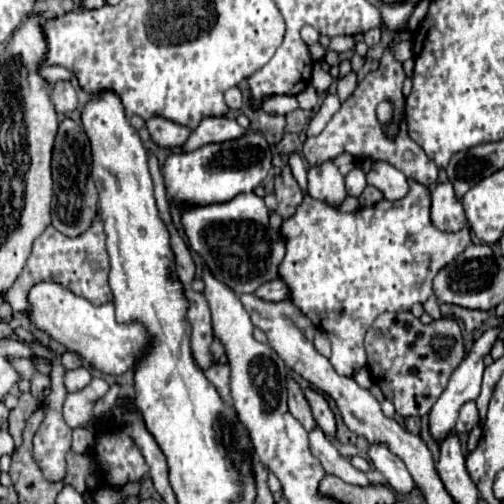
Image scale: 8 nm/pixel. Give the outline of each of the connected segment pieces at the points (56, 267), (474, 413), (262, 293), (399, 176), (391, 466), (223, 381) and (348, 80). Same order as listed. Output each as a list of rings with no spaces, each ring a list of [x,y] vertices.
[[[96,218],[96,224],[84,232],[84,236],[78,236],[76,240],[68,240],[64,234],[56,232],[56,228],[48,226],[42,236],[36,238],[32,254],[22,270],[22,274],[16,278],[12,288],[6,292],[6,302],[14,308],[24,312],[28,308],[28,288],[36,280],[56,280],[70,288],[74,294],[90,300],[92,304],[106,304],[112,300],[112,292],[108,286],[108,254],[106,254],[106,236],[102,230],[102,220]]]
[[[468,402],[460,408],[460,416],[456,420],[456,432],[470,432],[478,424],[478,410],[474,402]]]
[[[276,278],[268,284],[262,284],[258,290],[256,290],[256,296],[266,300],[266,302],[282,302],[288,298],[288,286],[284,284],[284,280]]]
[[[374,162],[370,172],[366,174],[366,180],[368,180],[368,184],[376,186],[384,194],[386,200],[392,200],[392,202],[402,200],[410,190],[408,178],[400,170],[392,168],[392,164],[376,164]]]
[[[380,444],[380,446],[370,446],[368,448],[368,456],[372,460],[372,464],[376,466],[378,472],[382,472],[382,476],[388,480],[388,484],[398,492],[398,494],[410,494],[416,484],[408,472],[408,468],[404,466],[404,462],[394,456],[388,446]]]
[[[214,364],[212,368],[204,370],[204,374],[216,386],[220,396],[224,396],[224,400],[230,400],[230,366],[228,364]]]
[[[354,70],[350,74],[346,74],[344,78],[340,78],[338,80],[338,96],[340,96],[340,100],[346,100],[354,92],[356,84],[358,84],[358,78],[356,78]]]

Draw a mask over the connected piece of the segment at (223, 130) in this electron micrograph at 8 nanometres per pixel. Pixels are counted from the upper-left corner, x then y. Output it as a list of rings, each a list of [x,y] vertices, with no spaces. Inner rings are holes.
[[[204,118],[200,122],[200,126],[196,130],[192,130],[190,138],[184,142],[182,152],[192,152],[200,146],[212,144],[212,142],[226,142],[226,140],[234,140],[240,138],[244,134],[244,128],[238,126],[236,120],[232,118]]]

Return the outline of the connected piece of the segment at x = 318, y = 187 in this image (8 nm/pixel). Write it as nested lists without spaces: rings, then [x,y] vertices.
[[[324,162],[308,170],[308,194],[334,208],[344,202],[348,196],[344,188],[344,176],[338,172],[334,162]]]

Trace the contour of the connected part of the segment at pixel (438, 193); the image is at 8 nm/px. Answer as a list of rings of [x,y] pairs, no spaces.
[[[450,182],[436,184],[432,190],[432,222],[446,232],[456,232],[456,228],[464,228],[466,224],[462,202],[456,198]]]

